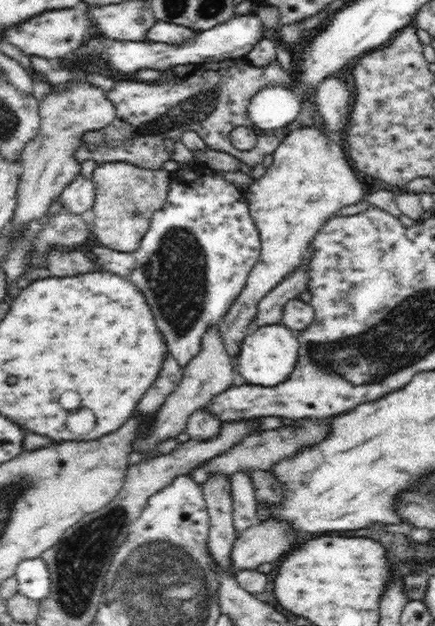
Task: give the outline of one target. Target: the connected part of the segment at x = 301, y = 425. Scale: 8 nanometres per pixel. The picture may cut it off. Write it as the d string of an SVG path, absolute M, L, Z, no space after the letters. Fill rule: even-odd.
M301 418L295 420L296 425L280 426L278 428L265 429L261 434L253 434L252 437L244 438L237 445L233 445L231 449L221 453L217 457L213 457L209 461L205 461L203 465L197 466L188 474L198 484L205 484L205 481L213 475L225 475L230 478L232 474L245 471L245 473L255 470L271 470L282 459L288 459L292 455L296 455L302 448L311 446L319 440L325 439L327 432L330 430L328 418Z

